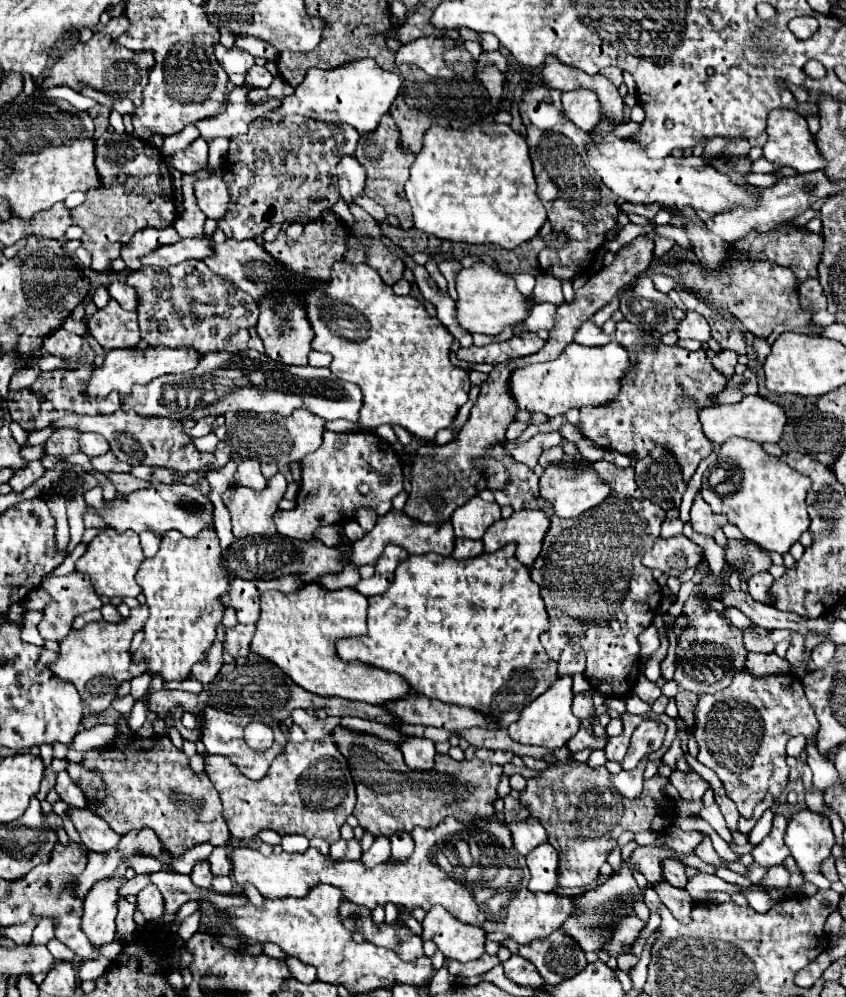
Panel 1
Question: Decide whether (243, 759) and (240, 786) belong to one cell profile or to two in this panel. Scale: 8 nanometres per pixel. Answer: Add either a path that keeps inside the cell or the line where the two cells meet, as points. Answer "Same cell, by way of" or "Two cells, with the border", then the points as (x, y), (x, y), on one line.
Two cells, with the border (216, 755), (228, 758), (229, 762), (232, 762), (233, 766), (236, 766), (243, 776), (252, 779), (252, 781), (263, 779), (271, 764)

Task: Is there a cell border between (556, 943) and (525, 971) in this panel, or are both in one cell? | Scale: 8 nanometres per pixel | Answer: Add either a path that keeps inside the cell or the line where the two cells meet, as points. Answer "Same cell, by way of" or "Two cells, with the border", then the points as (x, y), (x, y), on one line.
Two cells, with the border (513, 954), (521, 955), (521, 958), (532, 962), (540, 972), (545, 984)

